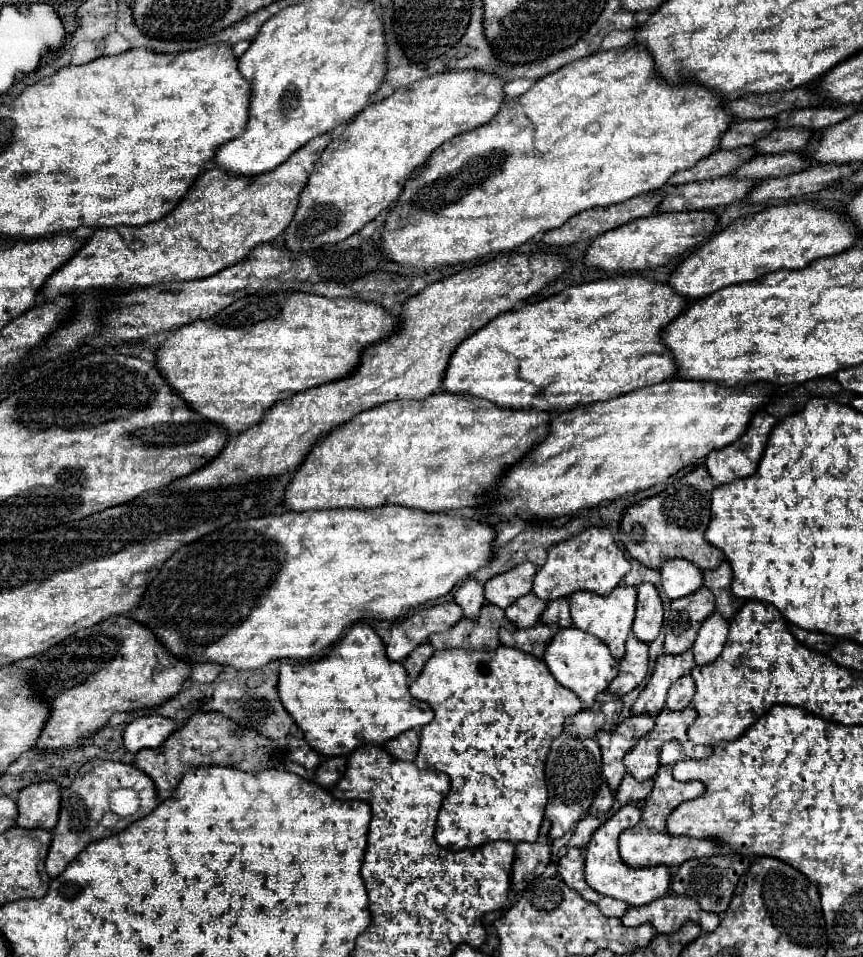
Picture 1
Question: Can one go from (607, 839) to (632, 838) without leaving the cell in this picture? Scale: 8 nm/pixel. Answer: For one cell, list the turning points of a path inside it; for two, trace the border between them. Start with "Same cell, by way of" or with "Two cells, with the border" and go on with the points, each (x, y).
Two cells, with the border (642, 809), (639, 823), (623, 831), (619, 837), (618, 846), (621, 861), (630, 868), (656, 866), (669, 868)

